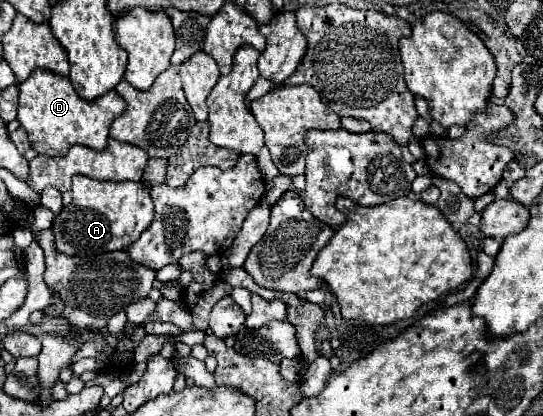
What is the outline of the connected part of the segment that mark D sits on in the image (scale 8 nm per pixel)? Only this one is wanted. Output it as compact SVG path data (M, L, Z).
M36 69L20 89L20 107L18 107L18 121L26 129L32 147L42 155L64 155L70 145L86 145L92 149L106 149L108 143L108 129L114 117L124 111L126 103L118 93L112 89L94 101L82 99L68 77L50 73L46 69Z

